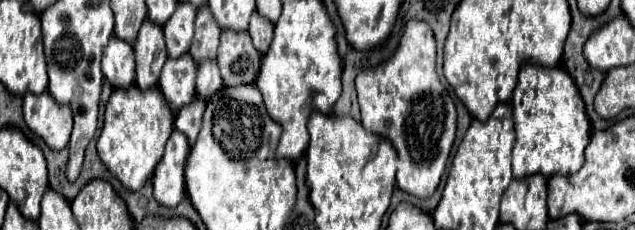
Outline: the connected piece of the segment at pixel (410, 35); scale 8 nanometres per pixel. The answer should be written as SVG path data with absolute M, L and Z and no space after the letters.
M409 19L401 35L401 47L391 59L363 69L355 79L361 125L387 137L397 155L397 185L415 197L431 197L445 171L453 141L457 111L447 89L435 73L435 37L425 21Z

